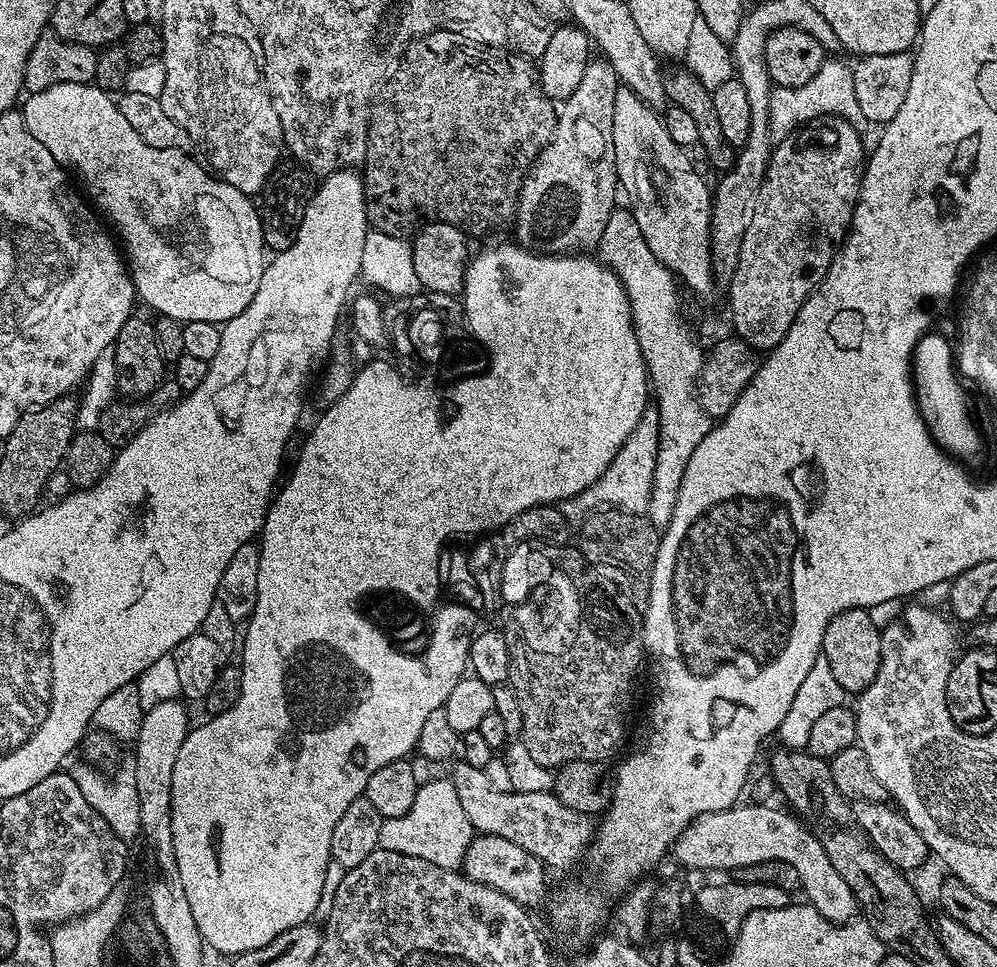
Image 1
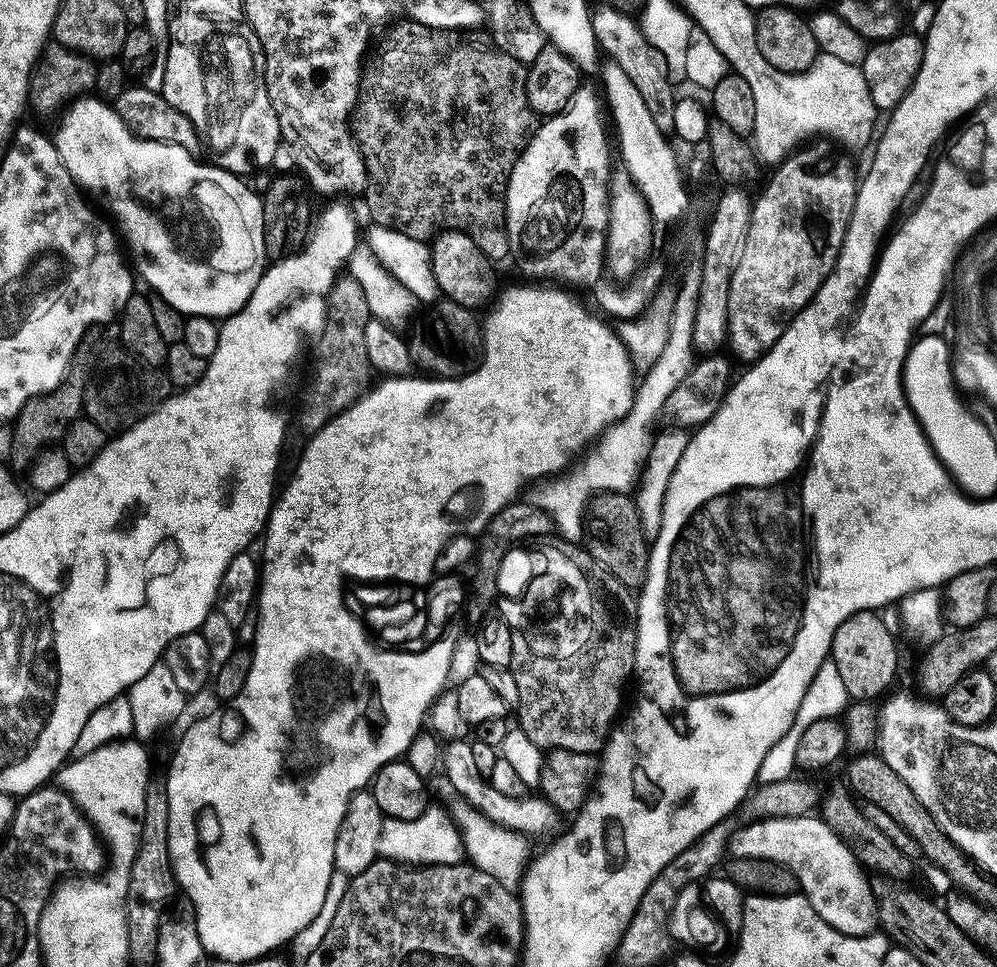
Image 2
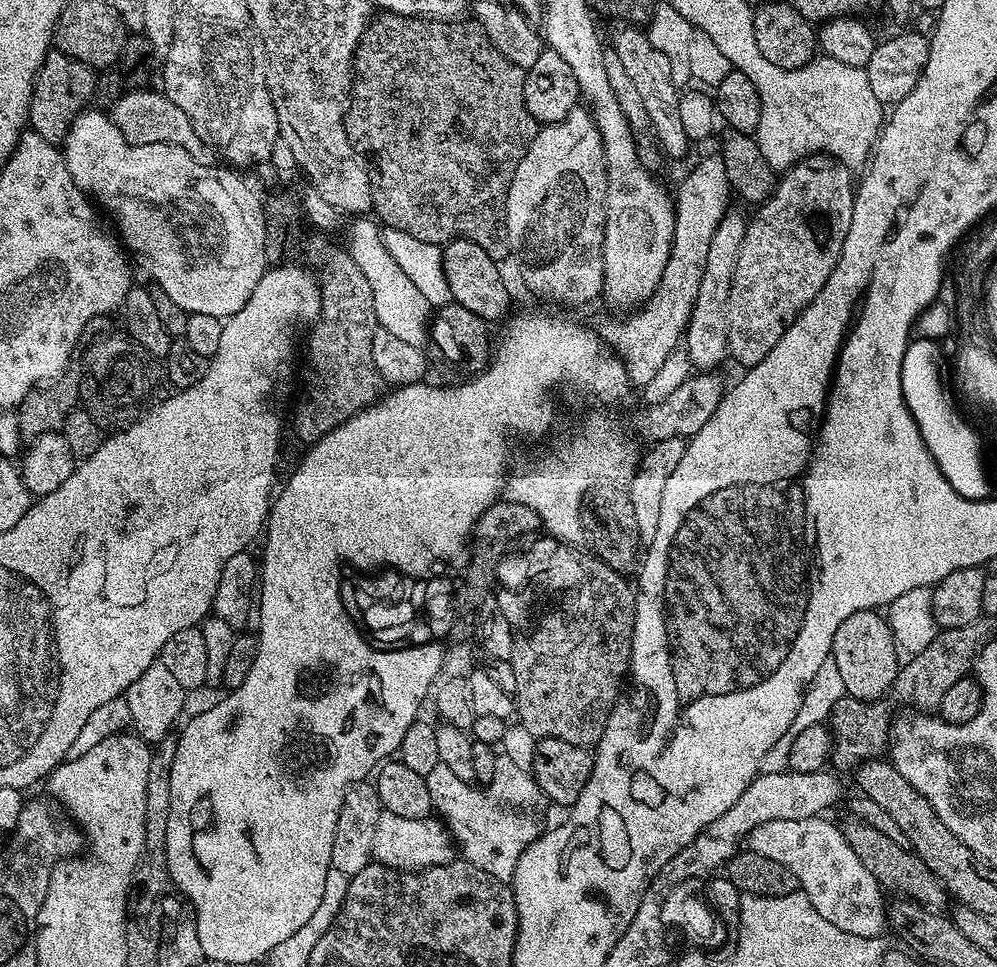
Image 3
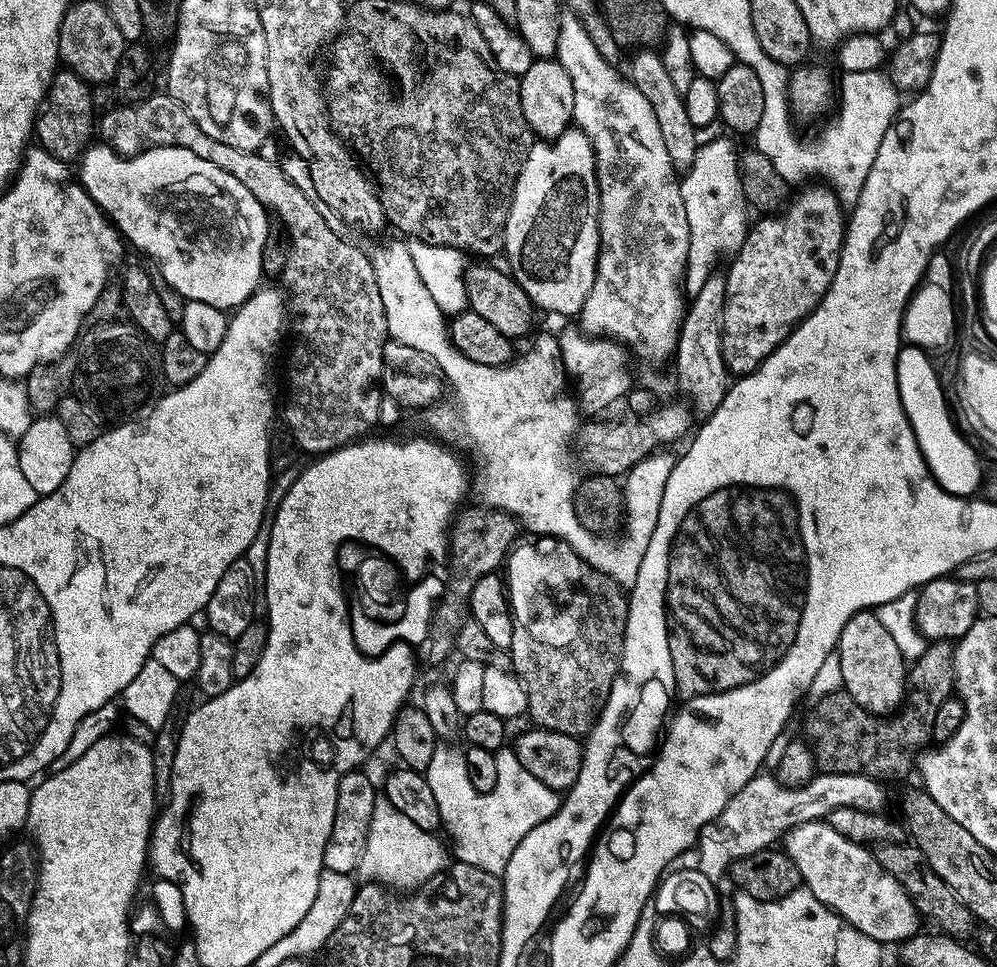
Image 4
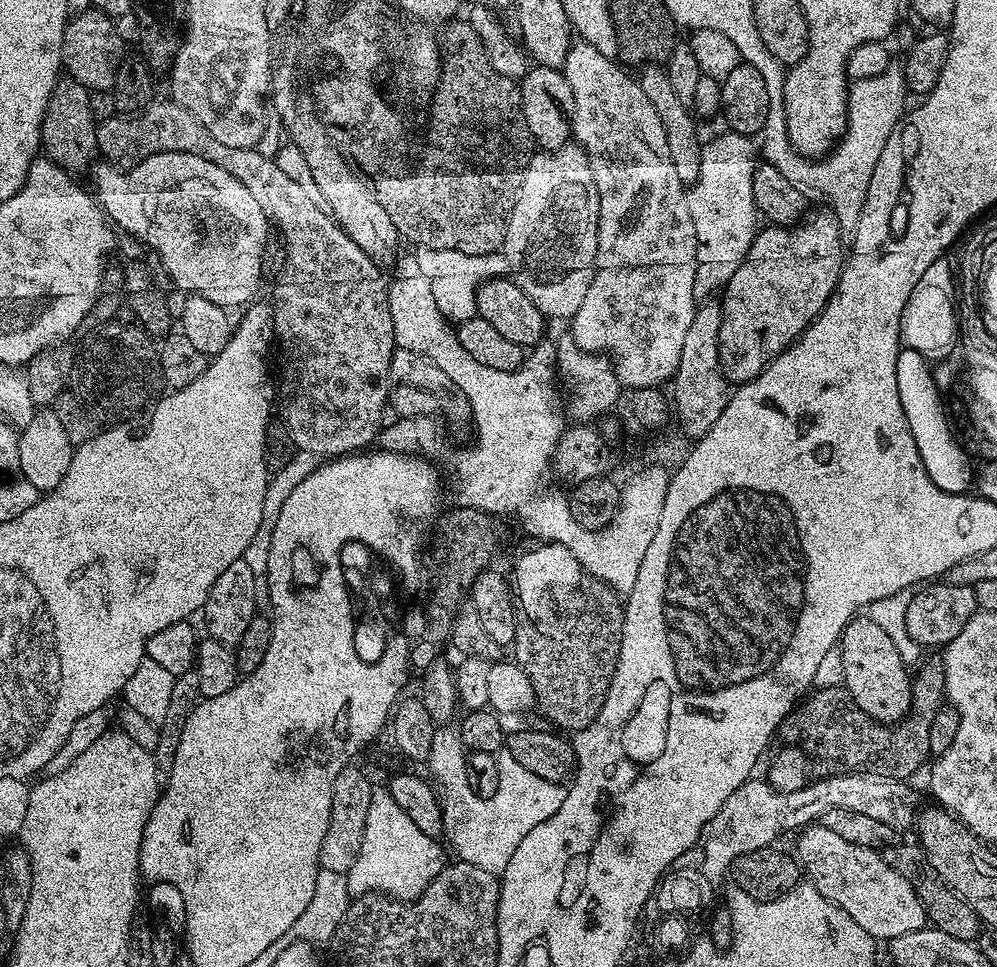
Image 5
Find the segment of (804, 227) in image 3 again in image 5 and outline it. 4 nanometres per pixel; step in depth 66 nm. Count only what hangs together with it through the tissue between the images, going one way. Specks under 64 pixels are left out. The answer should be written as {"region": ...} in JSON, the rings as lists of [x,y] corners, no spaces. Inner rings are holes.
{"region":[[[831,211],[816,212],[812,224],[795,226],[764,226],[753,238],[745,260],[723,285],[724,300],[720,304],[722,324],[718,330],[718,358],[724,376],[733,385],[750,383],[795,341],[796,337],[819,316],[836,290],[840,270],[846,259],[845,249],[840,249],[842,229]]]}

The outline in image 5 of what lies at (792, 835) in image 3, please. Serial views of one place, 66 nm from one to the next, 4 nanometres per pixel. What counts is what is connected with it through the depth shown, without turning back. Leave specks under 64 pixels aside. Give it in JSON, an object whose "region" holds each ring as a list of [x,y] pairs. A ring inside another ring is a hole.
{"region":[[[808,826],[799,833],[800,841],[797,842],[795,851],[798,853],[798,860],[810,875],[811,883],[823,892],[824,897],[839,904],[862,930],[866,930],[877,941],[891,941],[904,932],[917,932],[926,924],[926,905],[921,896],[916,892],[913,881],[908,880],[899,872],[899,867],[891,868],[875,847],[864,847],[858,843],[848,840],[839,831],[825,826]]]}

